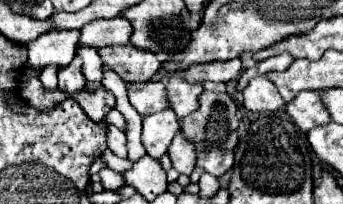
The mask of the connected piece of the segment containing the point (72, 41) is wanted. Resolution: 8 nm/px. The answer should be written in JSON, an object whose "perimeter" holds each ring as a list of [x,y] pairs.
{"perimeter":[[[49,31],[39,35],[27,47],[27,63],[29,69],[45,69],[47,65],[69,65],[75,57],[79,41],[79,31]]]}

